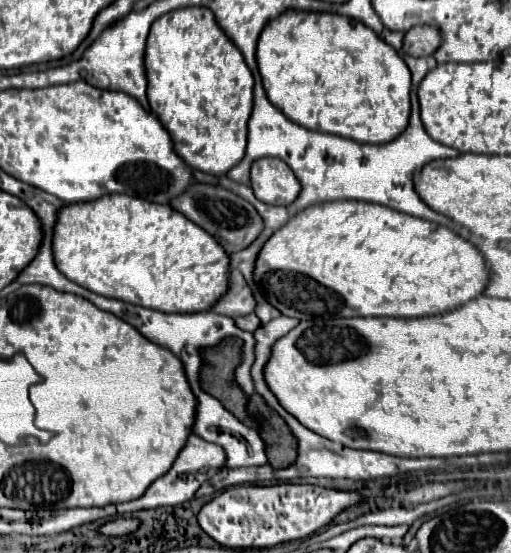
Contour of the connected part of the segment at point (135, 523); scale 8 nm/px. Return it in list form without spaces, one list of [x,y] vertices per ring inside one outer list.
[[[115,518],[105,522],[103,526],[97,528],[99,534],[103,536],[123,536],[123,534],[131,534],[139,528],[139,520],[135,518]]]

